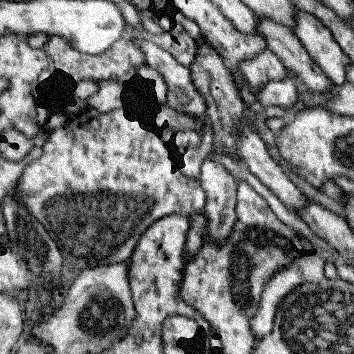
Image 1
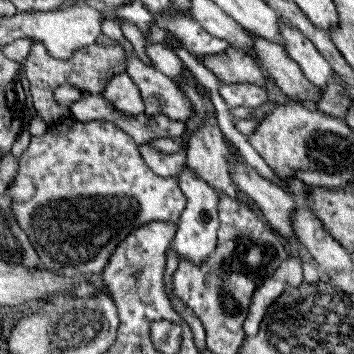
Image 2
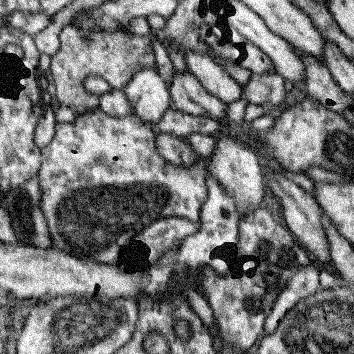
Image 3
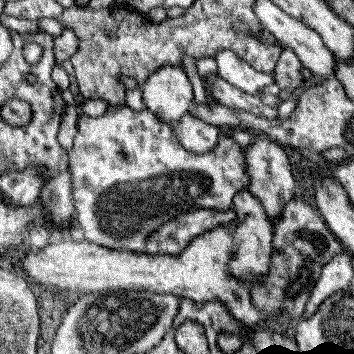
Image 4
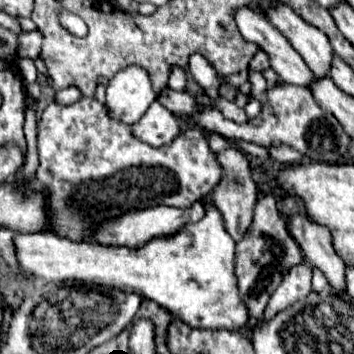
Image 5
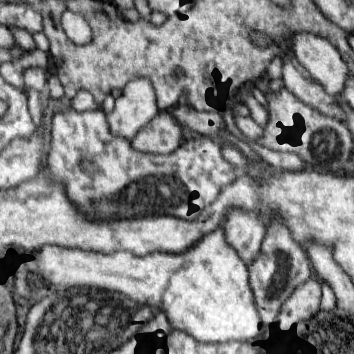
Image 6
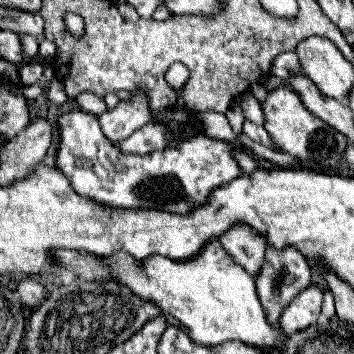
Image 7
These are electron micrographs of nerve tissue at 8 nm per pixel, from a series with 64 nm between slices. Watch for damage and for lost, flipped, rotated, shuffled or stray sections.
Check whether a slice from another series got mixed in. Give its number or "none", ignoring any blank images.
none

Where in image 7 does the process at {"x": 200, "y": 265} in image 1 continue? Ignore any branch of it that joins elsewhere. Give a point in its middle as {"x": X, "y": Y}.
{"x": 286, "y": 273}

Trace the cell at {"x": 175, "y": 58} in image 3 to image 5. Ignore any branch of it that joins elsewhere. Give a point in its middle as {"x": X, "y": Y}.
{"x": 177, "y": 81}

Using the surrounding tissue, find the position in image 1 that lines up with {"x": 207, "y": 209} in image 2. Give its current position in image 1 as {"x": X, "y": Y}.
{"x": 227, "y": 206}

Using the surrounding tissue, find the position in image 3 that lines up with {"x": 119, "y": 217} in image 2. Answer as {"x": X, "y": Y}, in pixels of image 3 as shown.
{"x": 139, "y": 211}

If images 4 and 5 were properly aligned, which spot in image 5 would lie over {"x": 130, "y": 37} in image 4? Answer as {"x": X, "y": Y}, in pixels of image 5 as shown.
{"x": 100, "y": 31}

